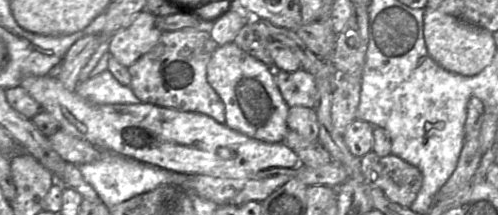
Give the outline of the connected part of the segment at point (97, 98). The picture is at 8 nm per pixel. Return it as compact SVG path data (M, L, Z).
M109 41L102 43L94 54L100 60L91 71L89 79L79 82L76 92L96 105L141 103L130 86L121 85L109 72Z

